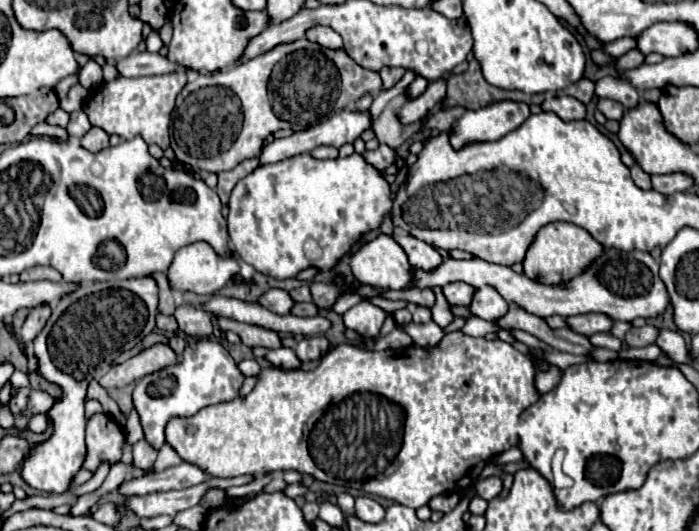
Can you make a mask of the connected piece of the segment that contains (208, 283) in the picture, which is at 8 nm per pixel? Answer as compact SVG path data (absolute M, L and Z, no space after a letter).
M194 242L194 244L188 244L188 246L180 248L174 254L172 266L168 268L166 276L168 276L168 282L170 282L172 290L196 292L196 294L216 294L224 286L232 284L232 280L238 272L240 272L240 266L238 266L236 254L220 256L220 254L216 254L216 250L208 242Z

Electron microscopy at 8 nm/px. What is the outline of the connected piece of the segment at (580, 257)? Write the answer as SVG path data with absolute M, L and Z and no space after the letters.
M552 222L536 232L532 244L526 250L522 266L528 278L550 286L562 286L564 282L568 282L568 278L576 278L576 274L582 274L602 252L604 246L596 242L584 228L570 222Z

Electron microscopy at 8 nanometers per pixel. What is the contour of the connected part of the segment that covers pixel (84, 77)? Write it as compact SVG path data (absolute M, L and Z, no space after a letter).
M90 58L90 60L86 62L86 66L82 68L82 72L78 74L78 82L80 82L84 88L88 88L88 90L96 88L96 86L102 82L102 68L100 68L100 64Z

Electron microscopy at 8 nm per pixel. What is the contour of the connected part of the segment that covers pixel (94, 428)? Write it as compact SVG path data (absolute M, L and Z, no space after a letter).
M108 414L92 416L86 426L88 456L84 468L94 472L102 460L108 460L110 464L118 462L122 458L122 442L124 432Z

